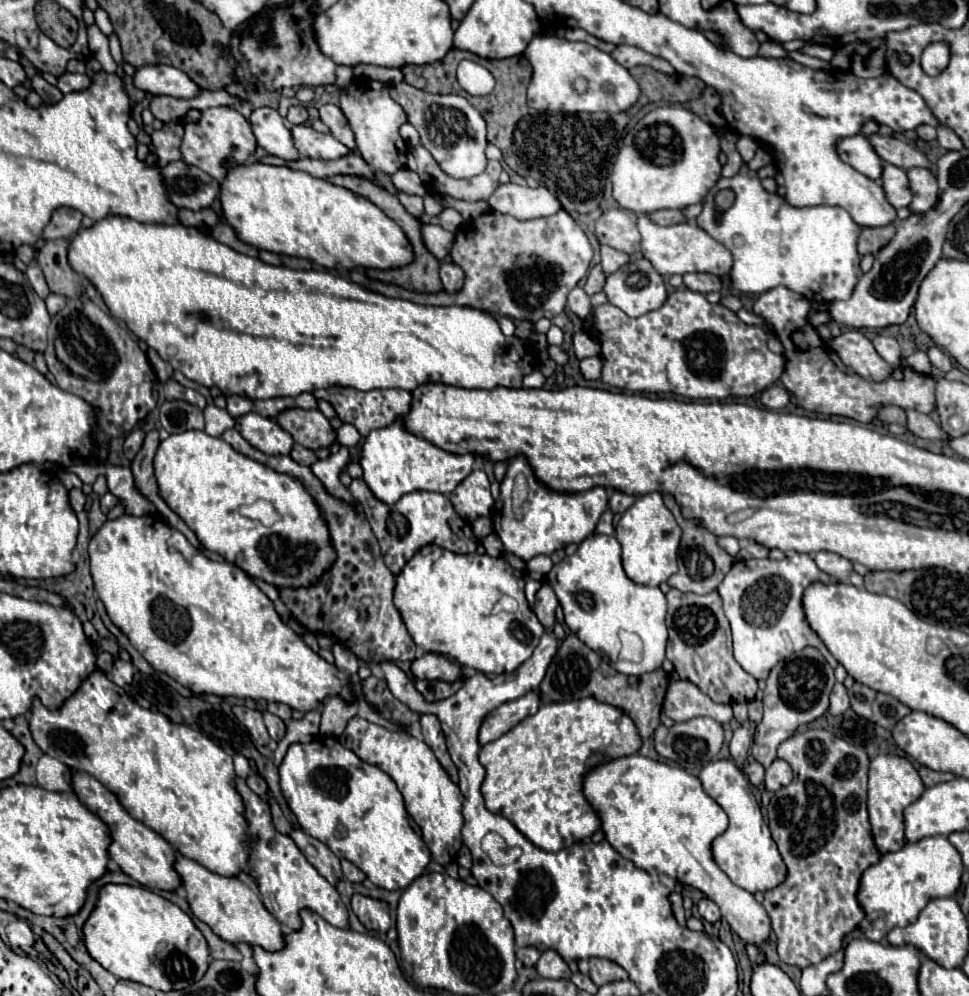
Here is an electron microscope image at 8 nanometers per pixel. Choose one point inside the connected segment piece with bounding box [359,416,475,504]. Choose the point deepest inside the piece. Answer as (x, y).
(394, 461)

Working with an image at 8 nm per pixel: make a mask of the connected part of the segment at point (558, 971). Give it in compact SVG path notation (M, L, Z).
M545 950L535 964L535 970L541 978L551 978L551 980L571 978L569 966L565 964L565 960L555 950Z

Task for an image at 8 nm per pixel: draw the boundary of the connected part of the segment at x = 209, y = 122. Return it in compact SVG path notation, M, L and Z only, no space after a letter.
M217 106L201 110L197 122L185 122L185 136L181 144L181 160L205 170L209 176L221 180L225 176L227 158L233 158L233 164L243 164L251 160L257 142L251 132L247 118L233 106Z

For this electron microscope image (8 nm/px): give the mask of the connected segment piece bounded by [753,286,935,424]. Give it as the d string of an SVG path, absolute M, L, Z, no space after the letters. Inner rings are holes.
M777 286L773 290L763 292L753 304L753 312L765 318L765 322L773 328L773 332L781 338L785 346L783 356L787 360L785 366L787 370L783 372L781 382L795 396L801 408L821 416L847 416L861 424L869 424L875 418L877 408L887 404L895 404L899 408L913 408L923 414L931 414L935 410L935 394L933 394L935 380L927 374L915 372L913 368L899 366L889 380L877 384L857 374L841 372L831 362L827 346L823 344L815 328L807 322L809 310L811 310L809 300L785 286Z

